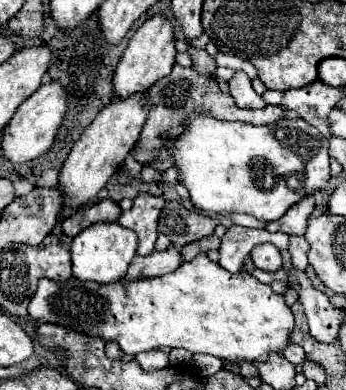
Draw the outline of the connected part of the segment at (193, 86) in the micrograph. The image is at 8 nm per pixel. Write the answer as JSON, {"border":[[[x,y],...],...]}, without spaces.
{"border":[[[174,64],[172,72],[168,76],[160,78],[156,84],[150,86],[148,104],[150,104],[150,114],[144,122],[144,128],[142,128],[142,134],[138,140],[138,150],[134,154],[134,158],[140,160],[142,164],[156,160],[156,150],[164,148],[164,146],[160,146],[160,134],[170,134],[172,130],[180,130],[180,122],[184,122],[184,118],[188,118],[188,114],[192,114],[192,112],[210,112],[214,118],[244,120],[244,122],[252,122],[252,124],[276,122],[276,120],[284,118],[288,112],[284,106],[272,106],[272,104],[266,104],[262,110],[242,110],[236,106],[234,98],[228,92],[220,90],[216,78],[202,76],[194,68],[184,68],[180,64]]]}

